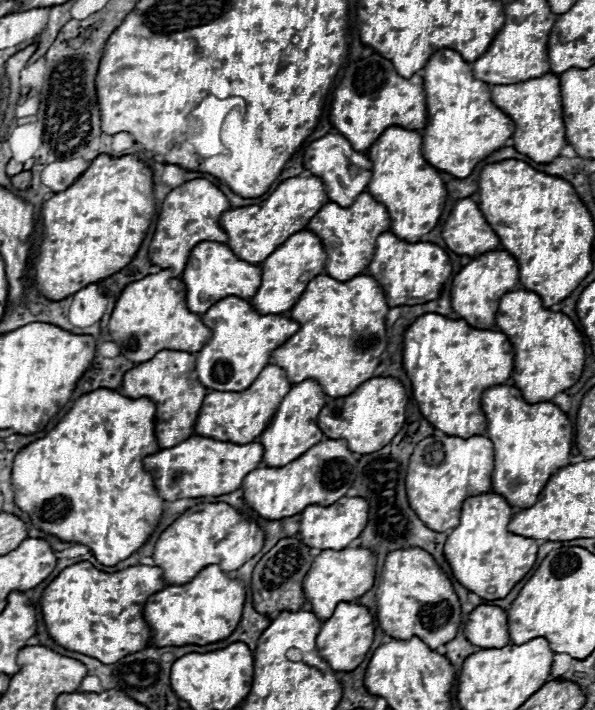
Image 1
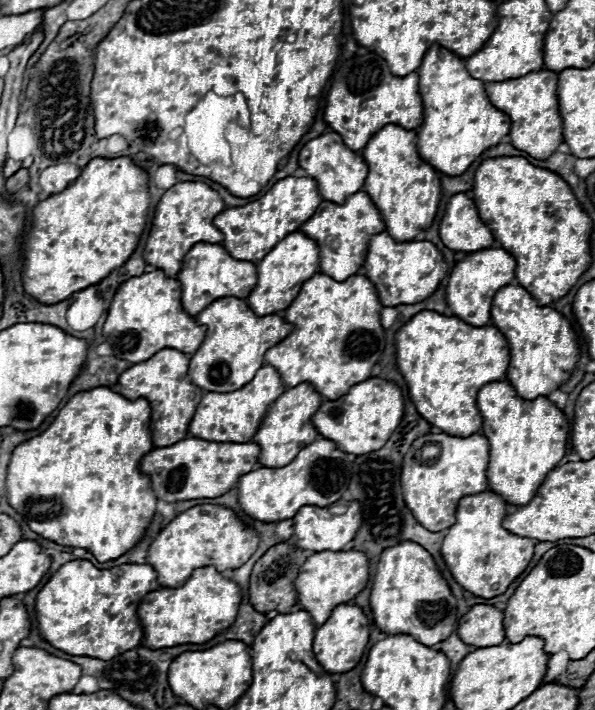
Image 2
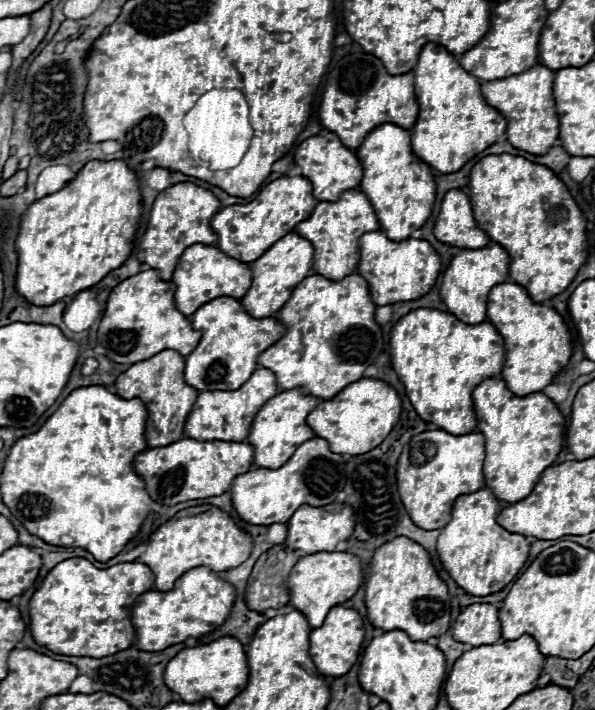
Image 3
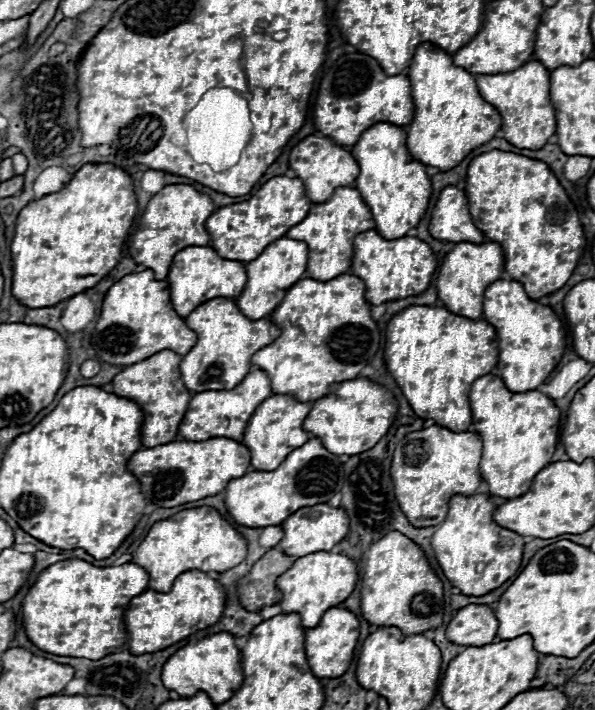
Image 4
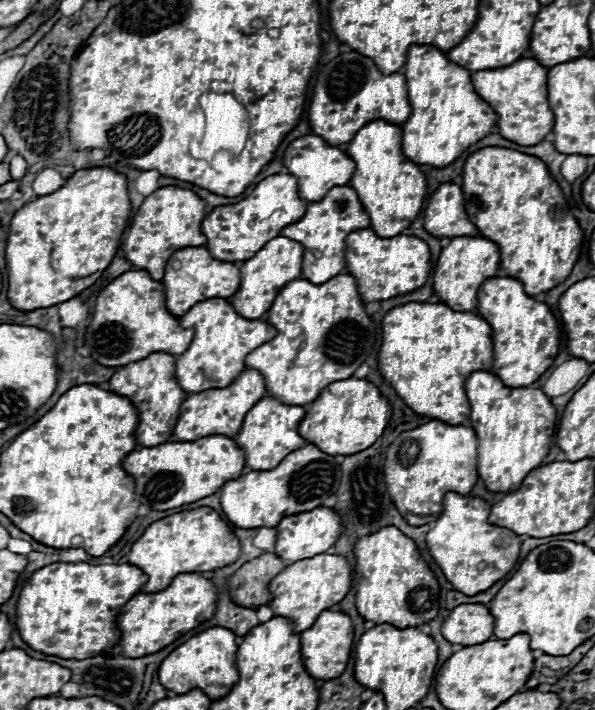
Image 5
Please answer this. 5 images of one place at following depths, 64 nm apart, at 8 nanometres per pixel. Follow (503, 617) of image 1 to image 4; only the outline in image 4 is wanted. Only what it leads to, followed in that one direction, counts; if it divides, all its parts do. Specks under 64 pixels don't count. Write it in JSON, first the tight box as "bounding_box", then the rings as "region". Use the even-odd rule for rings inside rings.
{"bounding_box":[446,604,498,646],"region":[[[468,604],[458,610],[446,628],[446,636],[454,644],[484,646],[492,644],[498,632],[494,610],[484,604]]]}

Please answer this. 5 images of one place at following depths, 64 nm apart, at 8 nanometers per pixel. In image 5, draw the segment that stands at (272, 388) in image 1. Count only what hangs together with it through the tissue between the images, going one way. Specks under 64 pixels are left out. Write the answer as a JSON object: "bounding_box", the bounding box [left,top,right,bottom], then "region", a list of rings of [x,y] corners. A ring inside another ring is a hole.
{"bounding_box":[174,370,268,442],"region":[[[244,370],[244,374],[240,374],[240,378],[236,378],[236,382],[232,382],[232,386],[228,386],[228,388],[204,390],[204,392],[190,394],[186,398],[186,402],[182,404],[180,418],[178,418],[178,424],[174,428],[174,436],[178,442],[192,442],[198,438],[218,436],[218,434],[228,436],[228,438],[236,438],[248,410],[256,402],[260,402],[266,394],[268,392],[264,386],[264,378],[258,370]]]}

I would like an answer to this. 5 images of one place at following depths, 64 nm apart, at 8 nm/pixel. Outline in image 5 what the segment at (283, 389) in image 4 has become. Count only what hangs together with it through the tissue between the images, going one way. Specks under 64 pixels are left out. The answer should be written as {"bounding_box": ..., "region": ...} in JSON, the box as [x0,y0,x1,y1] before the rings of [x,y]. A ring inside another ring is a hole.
{"bounding_box":[246,274,376,406],"region":[[[338,274],[324,284],[312,284],[302,278],[290,282],[284,286],[284,290],[280,290],[276,302],[266,314],[266,320],[278,330],[278,334],[272,338],[272,342],[266,342],[248,354],[246,368],[258,370],[266,380],[268,392],[272,392],[272,396],[284,404],[304,406],[308,402],[314,402],[328,384],[352,378],[352,374],[376,348],[376,328],[366,314],[364,302],[358,294],[358,282],[350,274]]]}

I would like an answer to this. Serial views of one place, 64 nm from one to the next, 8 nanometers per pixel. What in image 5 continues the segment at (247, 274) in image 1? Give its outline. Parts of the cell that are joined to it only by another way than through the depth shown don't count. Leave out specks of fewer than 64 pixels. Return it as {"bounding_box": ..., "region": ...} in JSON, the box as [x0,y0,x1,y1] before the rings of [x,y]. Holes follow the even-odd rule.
{"bounding_box":[162,248,240,316],"region":[[[182,248],[168,260],[166,274],[162,278],[166,286],[166,306],[174,316],[184,316],[194,304],[210,298],[228,298],[240,288],[240,268],[234,262],[216,260],[208,248]]]}

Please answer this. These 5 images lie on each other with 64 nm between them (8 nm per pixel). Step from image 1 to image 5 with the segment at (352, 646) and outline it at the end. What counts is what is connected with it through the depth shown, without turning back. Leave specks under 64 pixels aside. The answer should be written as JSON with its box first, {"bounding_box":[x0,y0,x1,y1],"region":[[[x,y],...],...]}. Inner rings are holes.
{"bounding_box":[300,610,354,680],"region":[[[324,610],[314,622],[314,626],[304,630],[300,638],[302,638],[302,658],[308,674],[320,680],[332,680],[346,670],[346,664],[350,660],[350,652],[354,646],[354,626],[348,614]]]}

